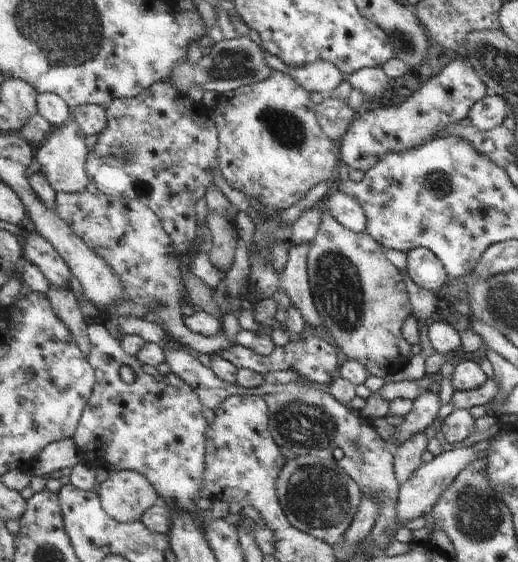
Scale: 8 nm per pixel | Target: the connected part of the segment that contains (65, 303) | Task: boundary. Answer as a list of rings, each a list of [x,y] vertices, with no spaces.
[[[51,288],[47,298],[49,298],[51,306],[55,308],[55,316],[59,316],[59,320],[67,326],[67,330],[71,330],[75,344],[79,344],[79,350],[87,358],[89,350],[91,350],[91,340],[89,340],[89,334],[87,334],[89,326],[85,322],[85,316],[79,310],[79,304],[77,304],[73,290],[65,290],[65,288],[53,290]]]

